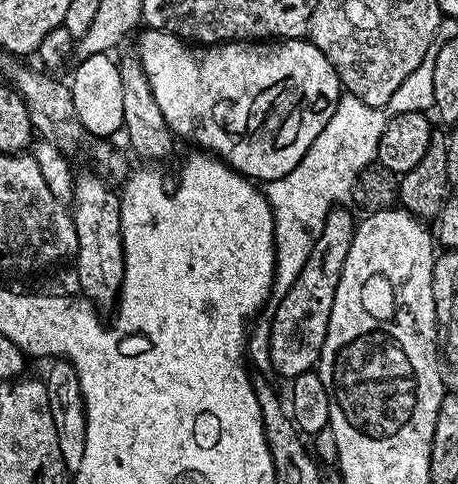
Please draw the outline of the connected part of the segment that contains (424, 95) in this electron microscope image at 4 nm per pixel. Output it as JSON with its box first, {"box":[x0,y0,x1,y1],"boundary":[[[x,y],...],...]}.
{"box":[266,52,435,298],"boundary":[[[429,52],[425,59],[421,59],[421,67],[417,67],[417,71],[413,71],[413,75],[409,75],[409,79],[405,79],[397,91],[393,91],[393,99],[389,99],[387,105],[369,107],[361,103],[361,99],[344,92],[333,111],[333,119],[329,119],[321,135],[313,139],[301,163],[297,163],[289,175],[266,182],[267,202],[275,220],[275,282],[271,288],[272,298],[289,295],[293,283],[297,283],[297,275],[301,275],[309,259],[309,251],[313,251],[315,237],[321,235],[321,227],[325,227],[329,211],[342,206],[350,198],[355,190],[357,175],[376,160],[377,143],[381,139],[381,131],[385,131],[385,123],[402,113],[422,113],[434,106],[434,78],[435,53]]]}

